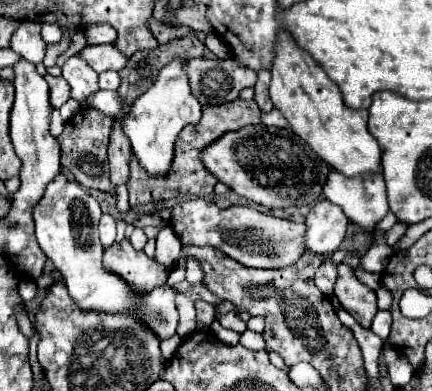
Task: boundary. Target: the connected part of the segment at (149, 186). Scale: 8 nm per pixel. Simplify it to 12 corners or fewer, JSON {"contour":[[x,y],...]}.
{"contour":[[254,99],[206,105],[176,139],[166,179],[130,159],[130,207],[206,197],[218,179],[202,147],[226,131],[260,125]]}

